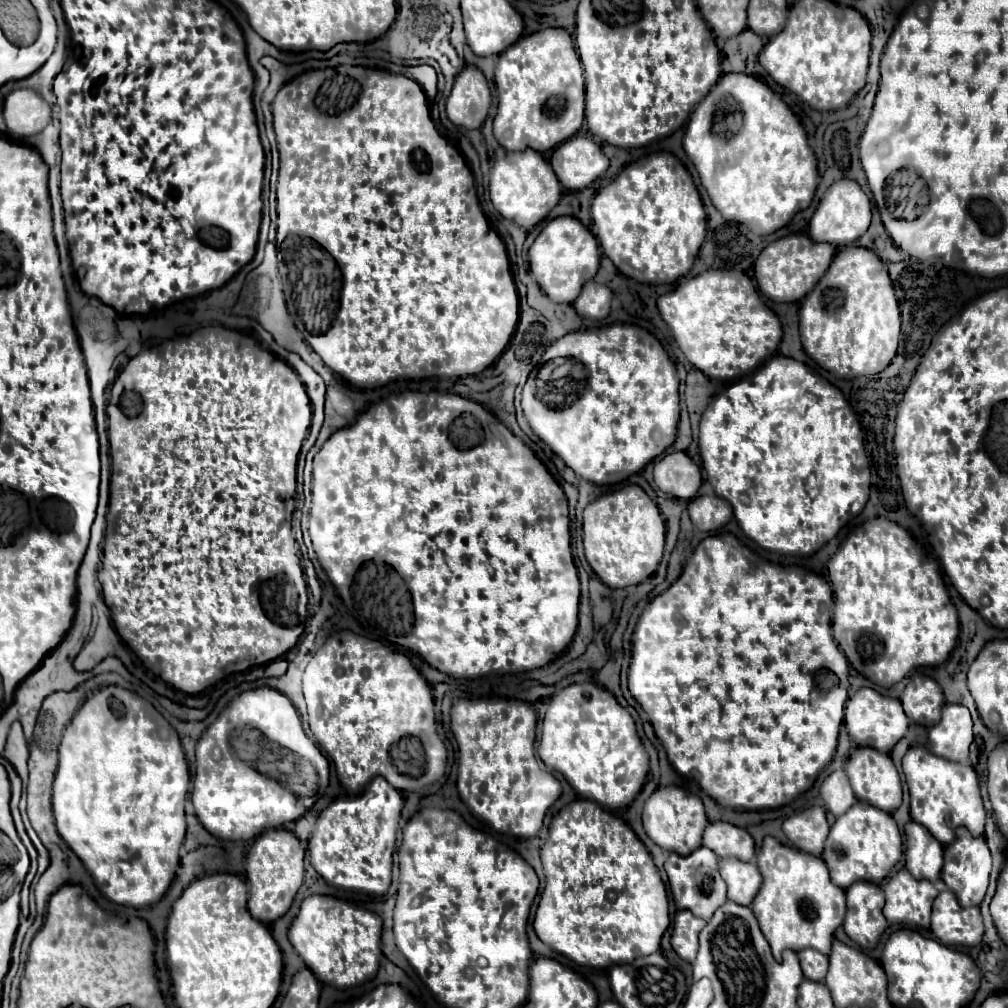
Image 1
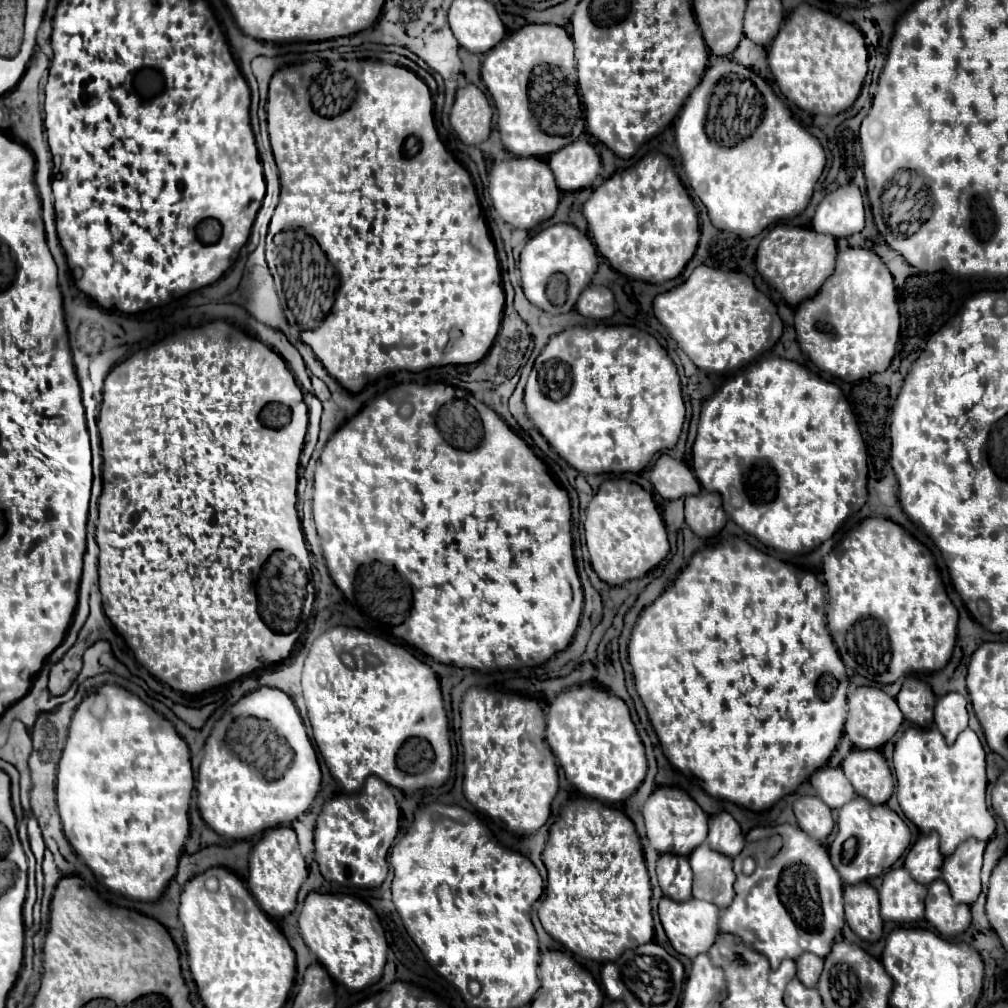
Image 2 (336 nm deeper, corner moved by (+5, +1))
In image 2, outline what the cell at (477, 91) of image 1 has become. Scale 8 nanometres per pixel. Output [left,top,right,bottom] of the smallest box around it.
[449,84,491,146]

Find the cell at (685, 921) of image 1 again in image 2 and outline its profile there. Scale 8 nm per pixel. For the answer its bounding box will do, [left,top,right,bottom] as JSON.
[659,896,719,960]

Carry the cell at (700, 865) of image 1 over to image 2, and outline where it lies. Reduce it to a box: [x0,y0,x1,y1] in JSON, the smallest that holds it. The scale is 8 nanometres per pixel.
[657,854,693,902]

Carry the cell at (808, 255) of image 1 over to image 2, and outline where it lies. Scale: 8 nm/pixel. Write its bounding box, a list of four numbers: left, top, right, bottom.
[755,226,837,306]

